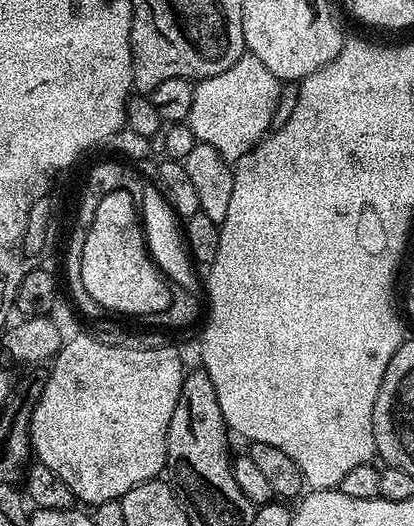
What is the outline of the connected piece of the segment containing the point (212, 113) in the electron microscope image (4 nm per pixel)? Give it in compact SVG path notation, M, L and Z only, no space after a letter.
M244 54L224 74L209 76L194 85L192 110L188 121L199 144L220 150L225 160L243 160L271 131L274 111L282 96L283 85L260 58Z

